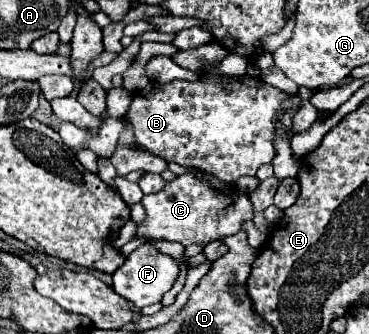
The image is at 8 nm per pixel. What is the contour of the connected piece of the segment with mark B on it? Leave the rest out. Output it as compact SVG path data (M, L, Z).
M212 66L200 72L200 82L182 82L174 80L170 84L150 82L140 96L134 94L132 106L128 110L130 120L134 122L134 134L138 144L150 150L154 156L164 158L166 162L176 162L182 166L192 166L216 174L224 182L236 182L242 176L256 176L256 170L274 158L274 124L272 118L280 110L280 100L286 94L270 84L264 84L254 78L228 78L212 76Z

